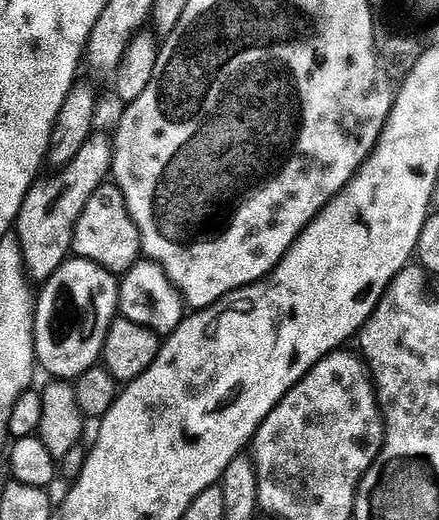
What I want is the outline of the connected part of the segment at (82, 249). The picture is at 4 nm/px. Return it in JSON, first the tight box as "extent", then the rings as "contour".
{"extent":[72,182,141,274],"contour":[[[104,182],[89,198],[73,234],[72,253],[81,259],[97,263],[114,274],[122,274],[136,267],[141,260],[139,227],[129,214],[123,192],[118,184]]]}

